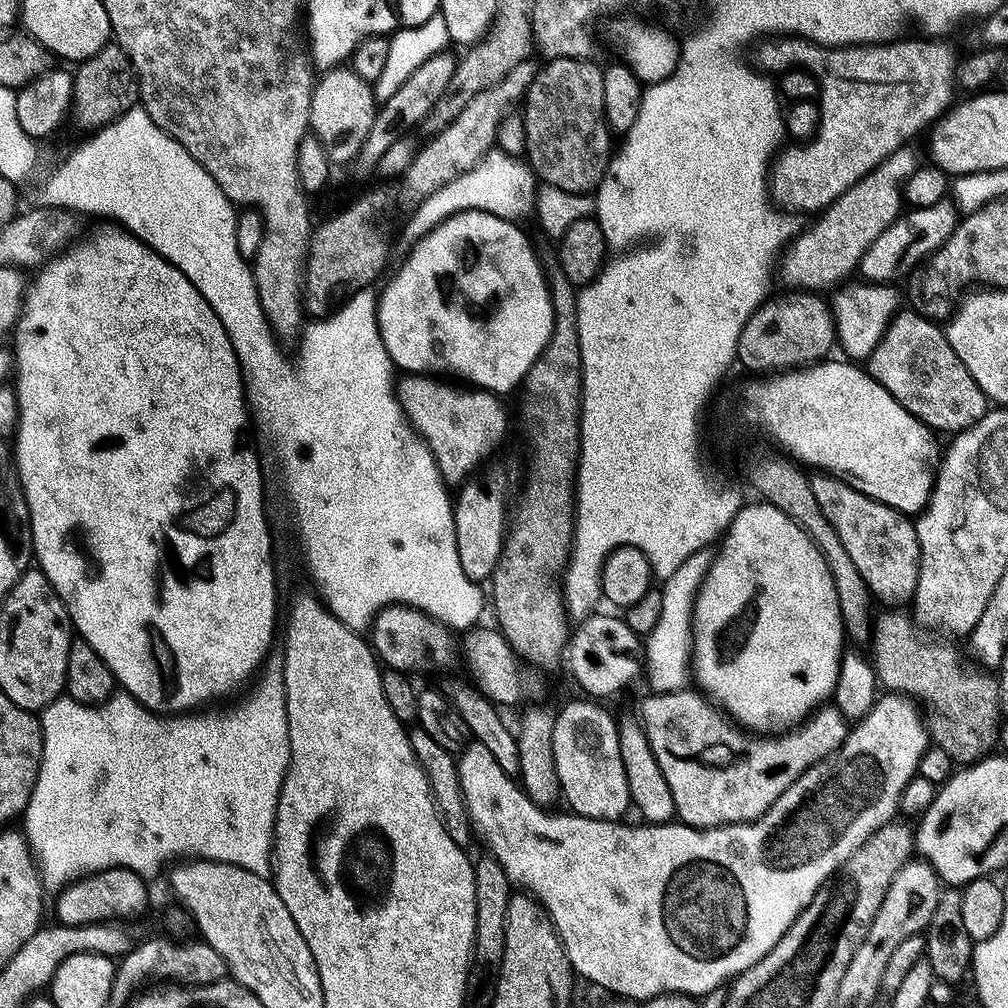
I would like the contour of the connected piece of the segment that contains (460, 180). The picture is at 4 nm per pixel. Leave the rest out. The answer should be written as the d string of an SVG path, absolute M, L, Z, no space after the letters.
M499 146L482 157L466 174L446 182L434 194L430 194L421 204L411 209L412 217L400 232L401 253L407 254L430 230L437 228L448 216L459 212L489 212L505 218L520 218L533 211L536 203L538 180L523 159L508 155Z

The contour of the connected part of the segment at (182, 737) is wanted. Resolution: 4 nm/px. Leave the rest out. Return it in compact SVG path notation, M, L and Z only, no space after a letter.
M269 659L261 667L254 683L240 698L240 704L234 705L233 708L224 708L221 712L193 710L187 714L164 715L152 712L149 708L143 708L135 698L123 690L117 691L99 704L81 704L80 701L73 700L71 696L64 694L49 708L39 713L40 729L44 735L44 749L32 797L22 813L22 821L24 820L22 831L28 837L28 847L32 849L45 889L59 890L73 880L90 876L93 872L104 872L108 868L128 868L140 876L151 878L167 860L176 862L181 858L199 858L233 864L242 866L242 870L250 870L250 874L268 876L274 868L276 807L280 801L282 782L290 759L283 663L279 659Z

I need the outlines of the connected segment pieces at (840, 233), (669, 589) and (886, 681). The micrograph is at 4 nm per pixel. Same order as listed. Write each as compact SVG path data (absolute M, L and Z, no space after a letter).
M912 146L894 150L870 174L866 174L850 190L828 205L815 217L812 225L797 232L796 237L783 249L778 260L778 280L788 290L807 290L817 294L823 288L832 290L860 267L860 260L871 243L887 230L902 212L904 181L915 174L918 167Z
M711 547L694 550L668 580L663 581L659 589L662 594L662 614L654 630L642 644L642 660L646 665L646 680L653 693L678 692L690 680L690 665L692 663L692 611L696 605L696 596L700 592L702 582L712 565L714 555Z
M884 610L884 613L879 613L873 621L870 658L877 683L887 691L911 696L921 704L929 739L935 747L945 750L955 765L967 766L991 755L995 749L993 747L1001 739L1001 722L1004 719L999 679L989 671L973 670L952 647L924 638L919 634L915 621L902 612L904 611Z

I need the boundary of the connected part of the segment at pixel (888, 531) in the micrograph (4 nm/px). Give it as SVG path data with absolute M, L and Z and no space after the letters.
M818 472L809 479L822 514L836 530L871 595L884 606L896 608L909 603L915 597L920 577L920 547L915 521L907 513L862 494L837 476Z

